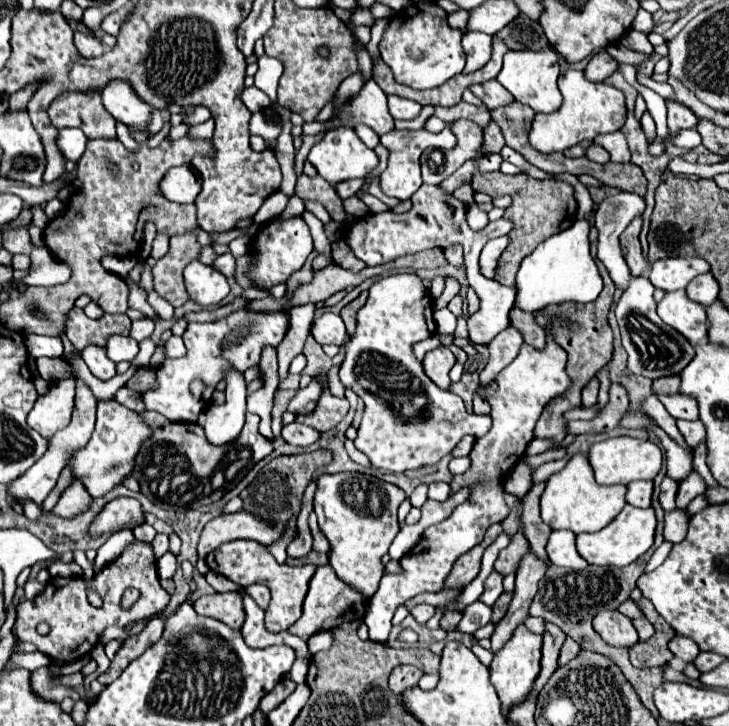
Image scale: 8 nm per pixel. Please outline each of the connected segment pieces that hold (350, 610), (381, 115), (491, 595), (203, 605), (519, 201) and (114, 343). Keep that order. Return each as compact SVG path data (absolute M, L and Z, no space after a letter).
M320 565L316 569L314 577L310 579L310 587L308 587L308 593L306 593L306 599L304 599L304 613L294 625L290 625L288 631L308 641L318 631L330 631L330 629L338 627L340 623L350 623L350 621L362 619L366 615L368 601L370 599L366 595L362 595L360 591L356 591L348 583L344 583L336 575L332 565Z
M368 79L362 89L340 107L338 115L328 121L304 123L302 131L304 135L314 137L324 135L326 131L332 131L340 125L356 127L358 123L372 127L378 135L384 135L386 131L394 129L394 117L388 113L386 105L386 93L372 79Z
M492 571L490 577L486 579L486 585L484 585L486 589L484 589L480 601L484 601L486 605L494 605L496 599L502 595L502 579L504 579L504 575L500 575L498 571Z
M238 593L204 595L194 601L194 609L198 615L214 617L232 629L240 629L242 621L244 621L242 597Z
M500 171L494 173L478 173L472 177L472 189L488 193L490 197L502 197L512 195L512 205L506 209L504 219L514 223L514 229L508 233L510 243L500 255L498 269L494 279L502 285L514 287L516 285L516 273L520 267L520 261L538 245L542 239L564 231L576 221L576 199L574 199L574 187L564 181L552 181L552 179L532 179L526 173L520 175L504 175Z
M110 335L108 343L106 343L106 351L108 357L114 363L120 361L132 361L138 355L138 343L132 337L124 337L124 335Z

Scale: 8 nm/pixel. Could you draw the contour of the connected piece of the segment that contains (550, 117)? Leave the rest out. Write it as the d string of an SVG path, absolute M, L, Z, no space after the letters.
M566 71L558 79L560 93L564 97L562 107L554 113L536 113L528 141L540 153L558 153L572 145L578 145L584 139L594 139L602 133L618 131L626 119L624 95L612 85L586 81L582 71Z

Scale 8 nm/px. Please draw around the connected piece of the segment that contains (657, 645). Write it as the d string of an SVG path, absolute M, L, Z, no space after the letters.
M640 599L638 601L640 609L644 611L646 619L656 627L656 635L652 635L648 641L644 643L636 643L632 649L630 649L630 661L634 667L664 667L674 655L672 651L668 649L668 643L670 639L676 635L674 629L654 611L654 605L648 601L648 599Z

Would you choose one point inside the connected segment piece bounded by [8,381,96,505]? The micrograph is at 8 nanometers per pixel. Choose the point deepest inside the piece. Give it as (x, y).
(38, 481)

